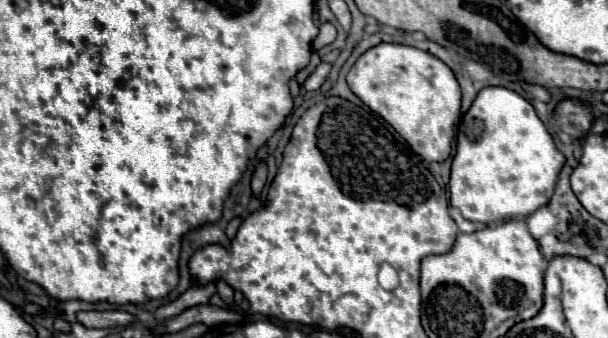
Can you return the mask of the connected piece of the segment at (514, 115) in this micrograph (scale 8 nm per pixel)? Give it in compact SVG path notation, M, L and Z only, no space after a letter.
M484 87L462 117L462 123L472 121L470 135L474 135L474 141L466 137L462 125L450 175L450 201L460 205L462 217L490 223L526 217L544 207L554 193L566 157L556 149L534 107L512 89Z

